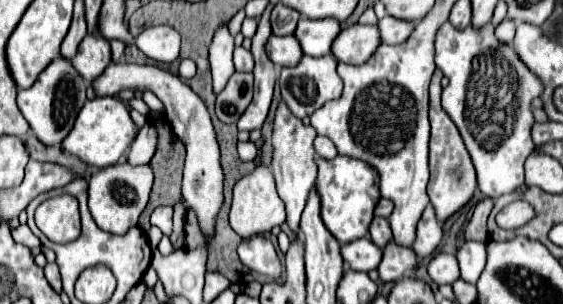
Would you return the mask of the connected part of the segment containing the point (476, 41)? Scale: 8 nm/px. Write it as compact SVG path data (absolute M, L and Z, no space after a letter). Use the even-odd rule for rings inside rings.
M445 22L435 38L435 64L437 68L449 78L449 86L443 88L441 94L441 106L449 114L449 118L455 122L455 126L461 132L461 138L471 154L471 160L477 170L477 182L479 190L489 198L499 198L501 194L513 192L517 186L525 182L525 160L533 152L533 98L541 96L541 80L521 64L521 58L517 56L513 44L503 44L493 34L493 26L487 24L485 28L465 28L457 30L453 24Z

